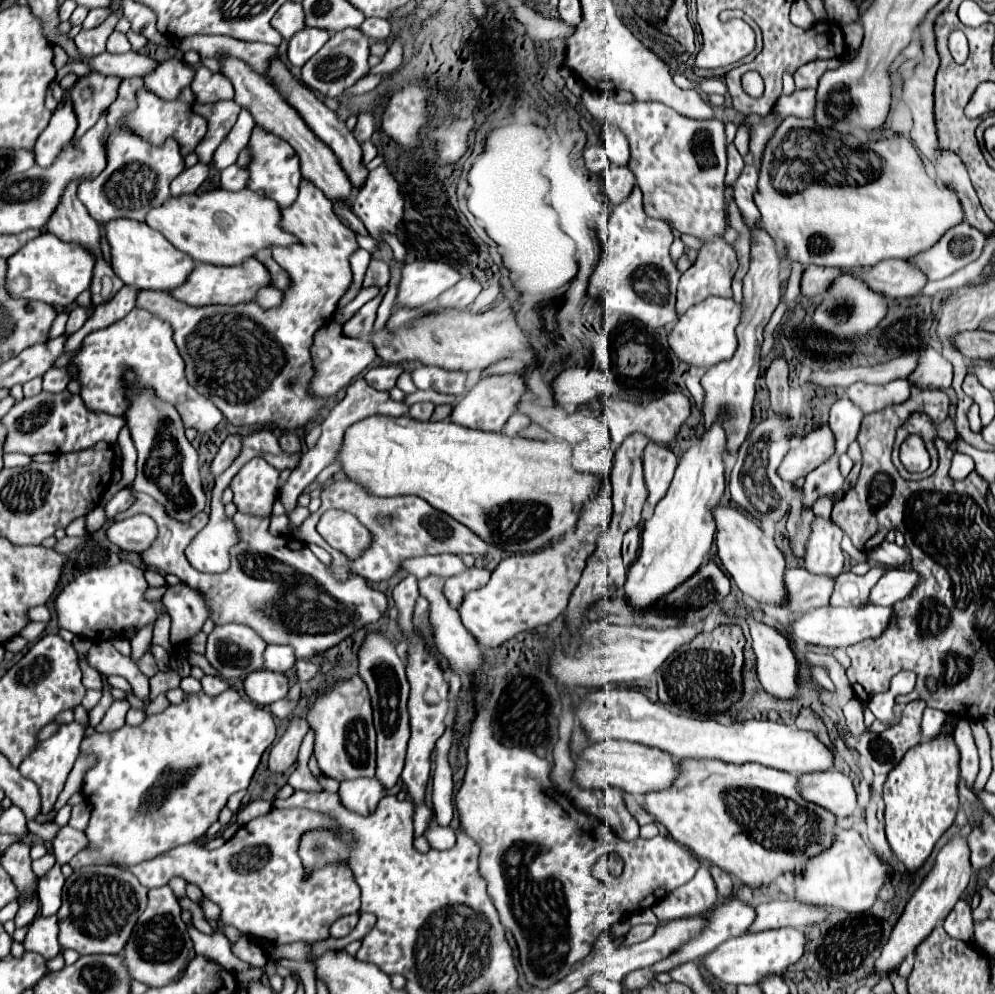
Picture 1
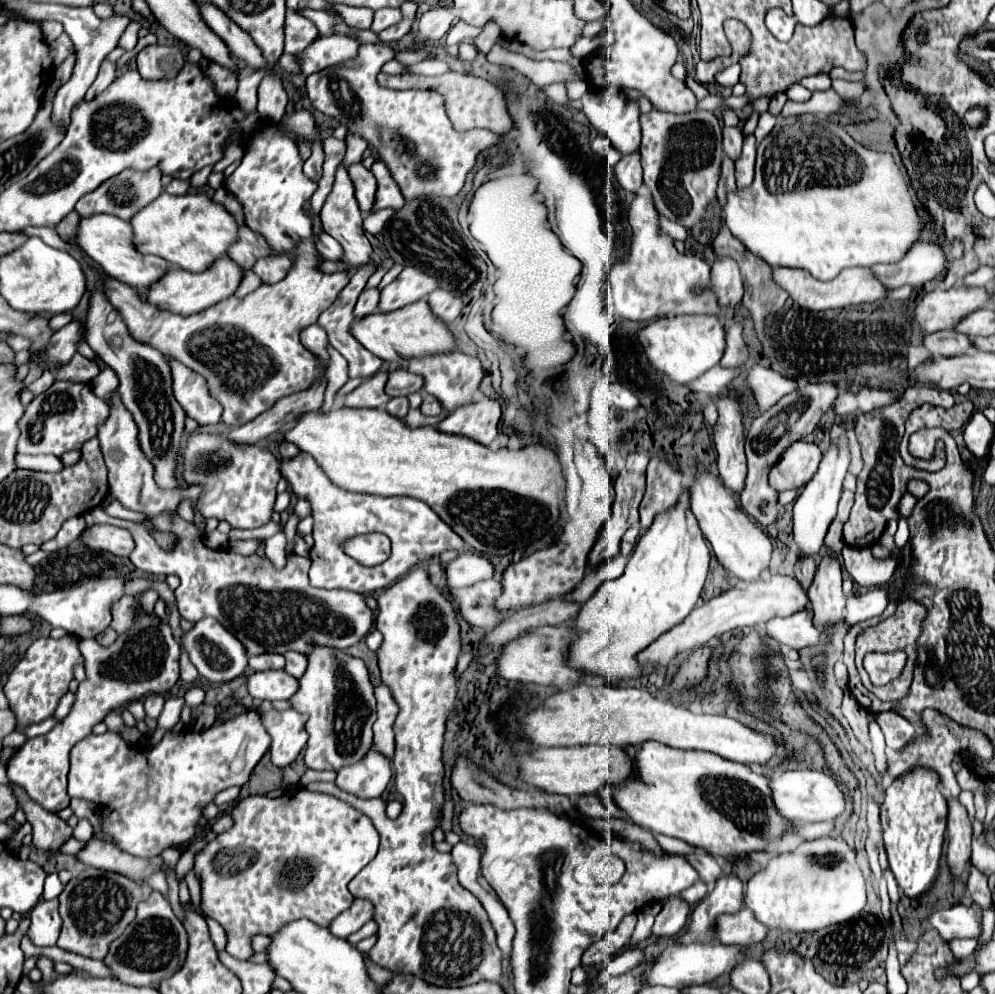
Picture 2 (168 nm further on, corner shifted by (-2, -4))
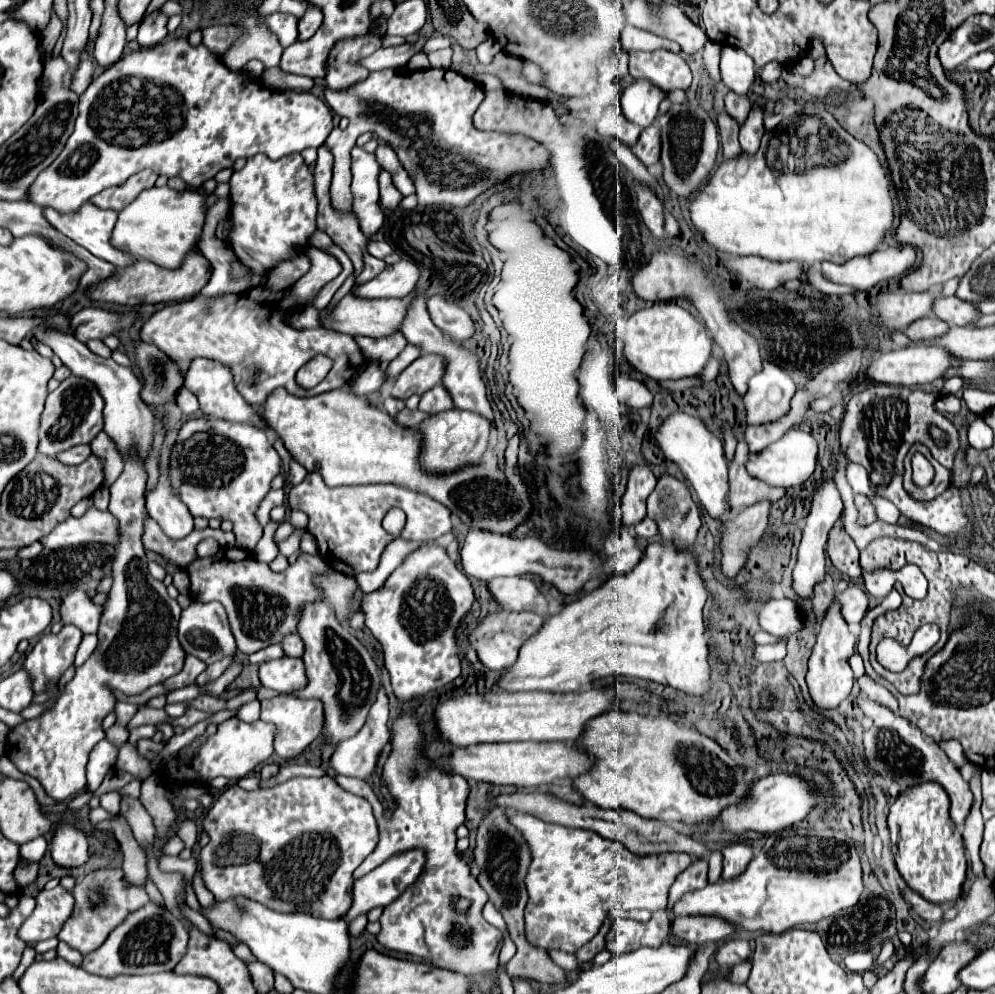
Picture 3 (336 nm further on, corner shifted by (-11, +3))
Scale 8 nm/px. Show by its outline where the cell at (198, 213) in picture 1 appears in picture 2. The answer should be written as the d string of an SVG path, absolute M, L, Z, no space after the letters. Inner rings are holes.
M164 191L156 203L144 207L144 211L140 211L130 223L134 227L134 243L138 251L160 255L194 273L210 269L212 263L224 257L240 237L240 225L234 215L228 213L226 207L220 207L220 203L212 201L206 193L170 195Z

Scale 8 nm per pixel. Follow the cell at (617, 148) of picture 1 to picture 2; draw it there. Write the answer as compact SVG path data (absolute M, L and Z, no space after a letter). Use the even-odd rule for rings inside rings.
M604 90L587 92L576 103L590 124L602 135L606 135L614 149L622 155L630 155L640 147L640 123L638 105L618 95L610 95Z

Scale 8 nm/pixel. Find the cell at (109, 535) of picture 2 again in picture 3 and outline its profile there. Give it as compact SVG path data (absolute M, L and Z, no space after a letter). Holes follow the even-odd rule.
M89 508L81 518L69 516L59 522L55 530L39 540L47 550L61 550L77 544L89 542L117 542L117 520L109 512L101 512L97 508Z

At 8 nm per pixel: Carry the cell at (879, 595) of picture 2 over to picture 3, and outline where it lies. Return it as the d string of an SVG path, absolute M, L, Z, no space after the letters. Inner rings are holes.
M849 584L849 588L845 592L837 594L835 602L841 604L841 616L845 618L847 624L859 624L861 618L865 616L865 612L867 612L869 598L867 598L863 588Z

